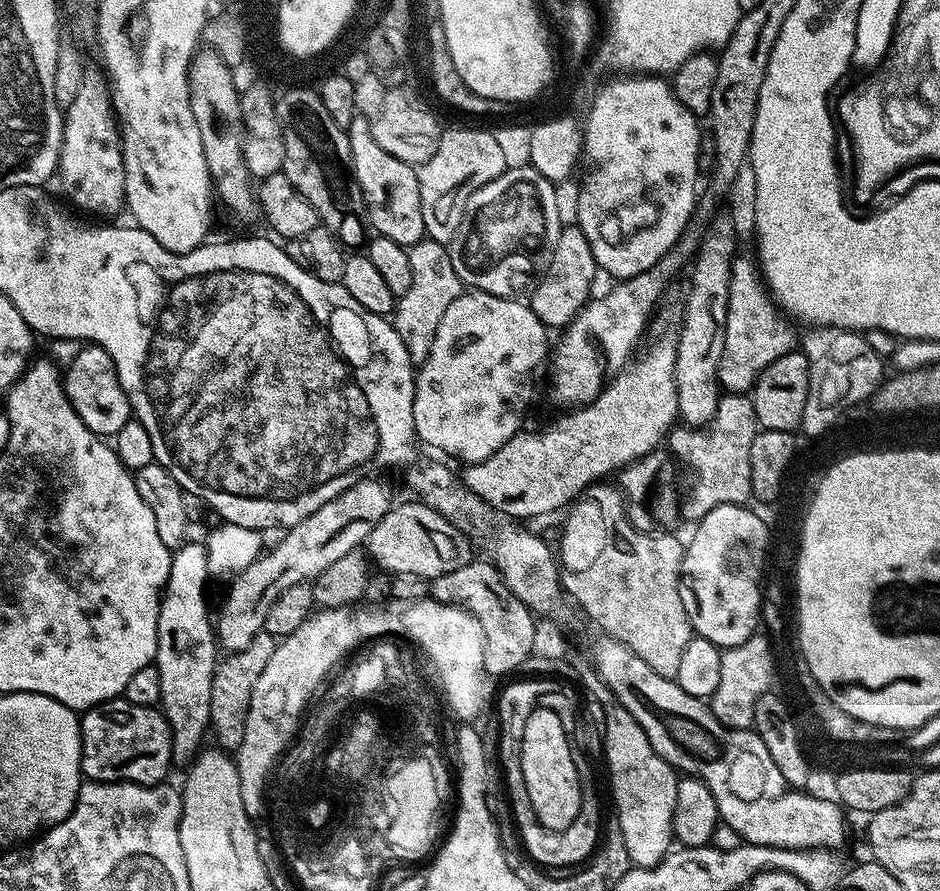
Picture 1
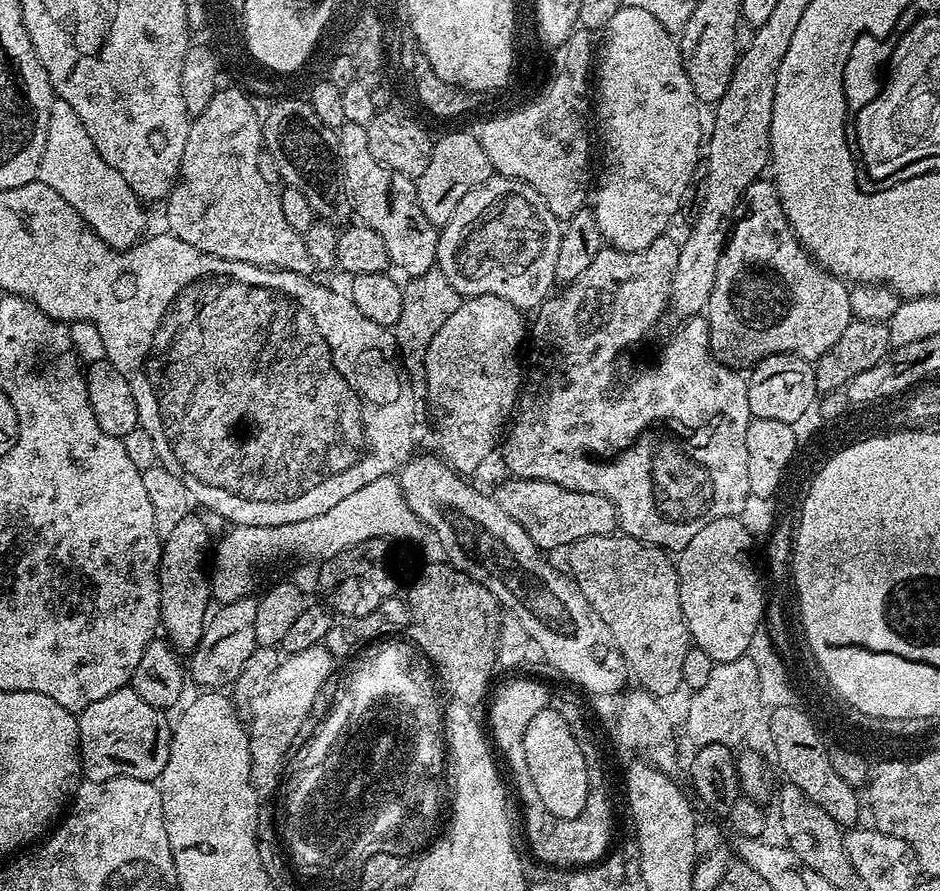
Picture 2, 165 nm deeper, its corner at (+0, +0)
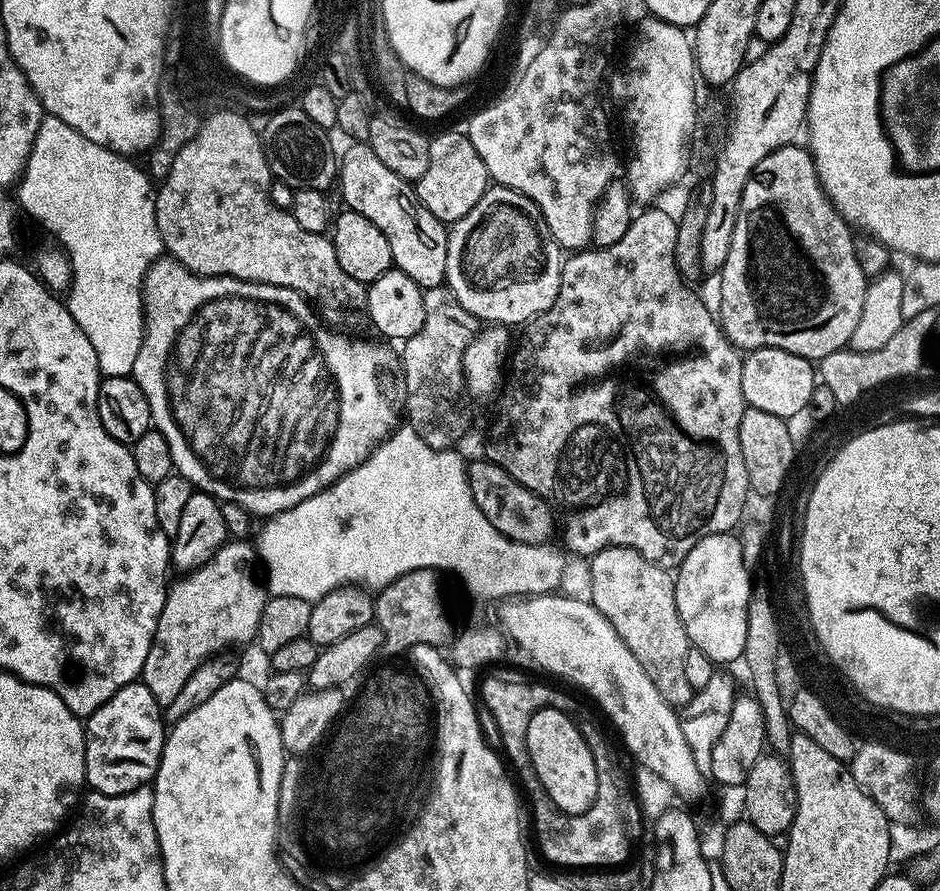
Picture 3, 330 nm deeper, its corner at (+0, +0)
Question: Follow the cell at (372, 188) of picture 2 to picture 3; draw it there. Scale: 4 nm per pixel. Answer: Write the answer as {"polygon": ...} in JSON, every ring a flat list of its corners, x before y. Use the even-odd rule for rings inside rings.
{"polygon":[[352,142,352,143,349,143,349,145,350,145,349,148,346,149,344,152,344,156,343,156,343,152,342,152,342,159,339,161,339,164,338,164,338,189,340,188,341,194,344,195,345,202,348,203,345,205,347,205,347,207,349,209,351,209,351,211,357,212,358,214,362,214,362,218,370,218,370,222,374,222,374,226,378,226,378,230,382,230,382,234,386,234,386,242,390,242,390,254,392,255,392,262,393,262,393,265,395,265,395,267,401,268,401,270,403,272,405,272,405,274,407,274,410,278,414,278,414,282,416,284,419,284,421,289,441,287,441,285,443,285,445,283,444,271,446,270,446,250,448,249,449,229,438,218,434,218,434,214,430,214,430,210,426,210,425,208,420,207,420,205,414,195,413,189,410,187,409,181,403,180,402,178,398,178,398,174,394,174,394,170,386,170,386,166,382,166,382,161,380,161,380,159,378,158,378,154,374,154,374,150,369,146,368,143,366,143,366,142]]}

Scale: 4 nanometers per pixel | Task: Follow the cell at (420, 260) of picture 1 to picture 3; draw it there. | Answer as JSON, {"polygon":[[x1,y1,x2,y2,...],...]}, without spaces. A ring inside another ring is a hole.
{"polygon":[[446,286,423,289,423,294,421,329,402,344,404,412,407,427,413,428,426,446,443,452,451,449,466,431,464,416,460,413,460,395,463,397,466,392,462,365,468,341,465,327,470,323,470,317]]}

